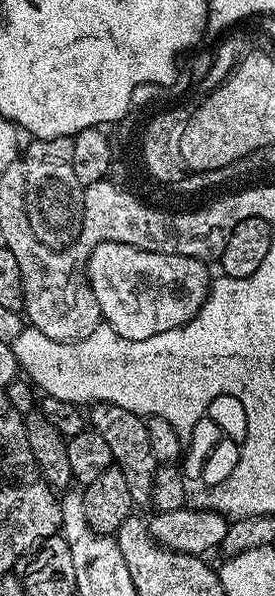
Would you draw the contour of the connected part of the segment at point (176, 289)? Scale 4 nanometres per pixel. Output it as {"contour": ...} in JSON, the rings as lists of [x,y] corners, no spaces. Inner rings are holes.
{"contour":[[[105,241],[91,251],[86,277],[105,324],[122,338],[148,339],[195,317],[212,284],[207,268],[197,257],[146,252],[130,244]]]}

